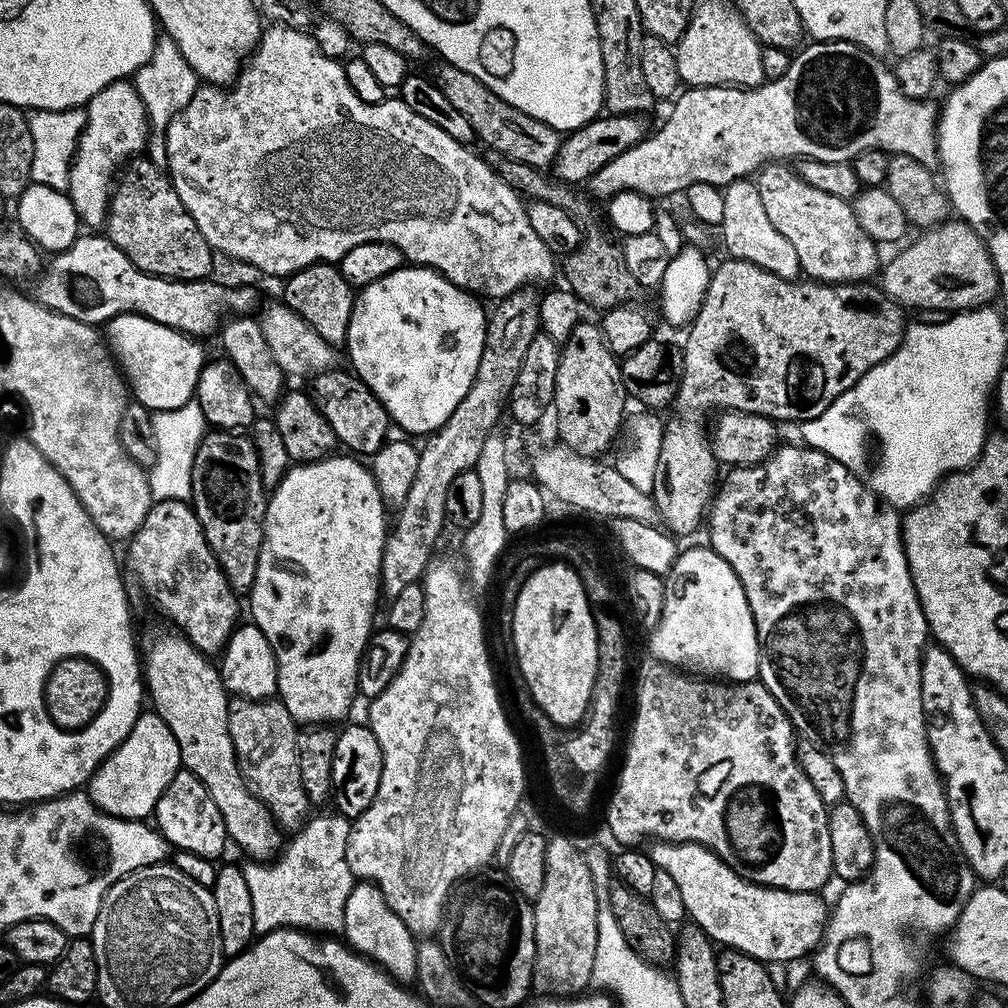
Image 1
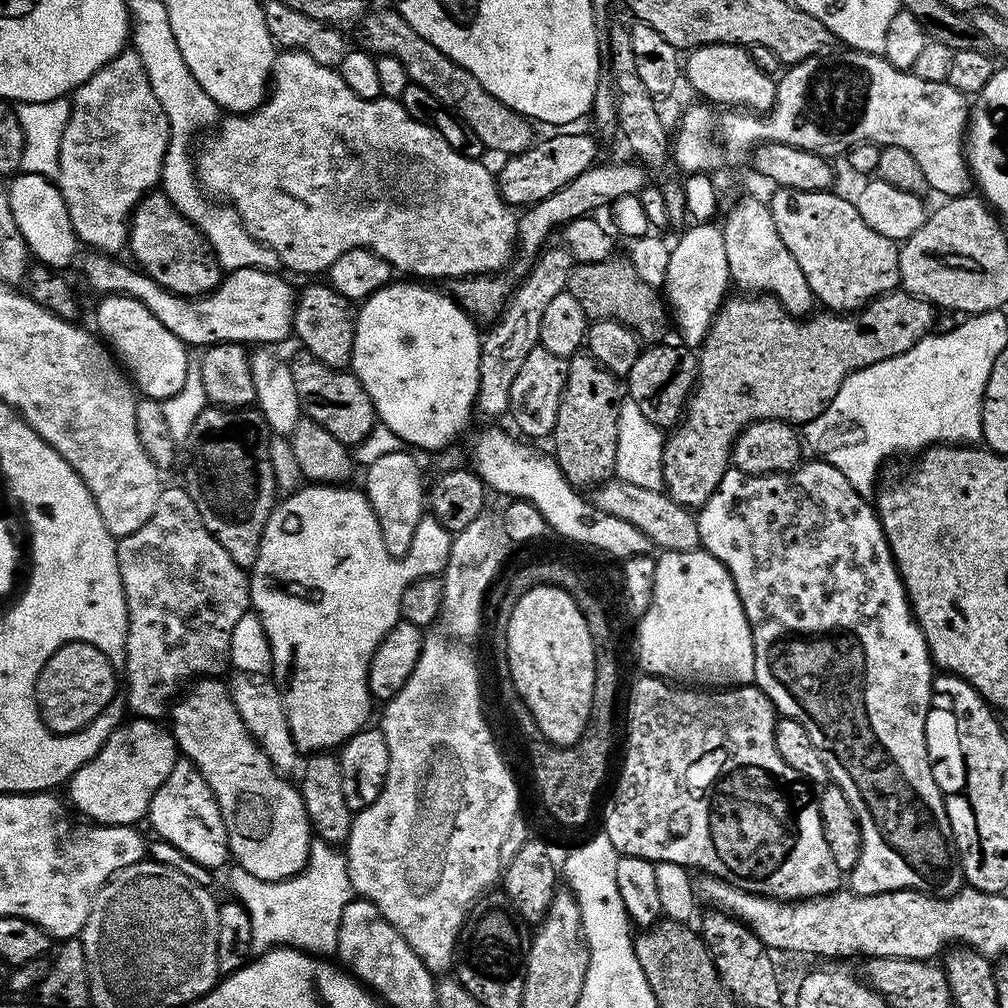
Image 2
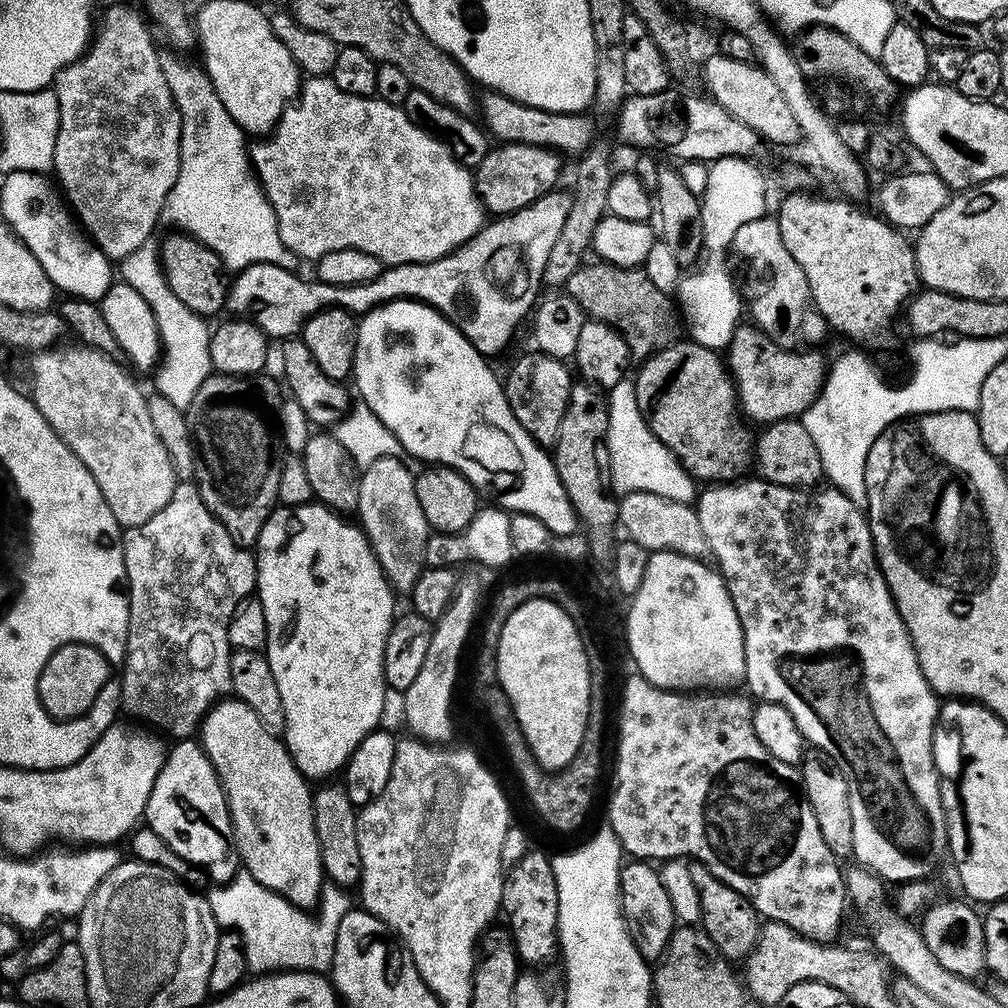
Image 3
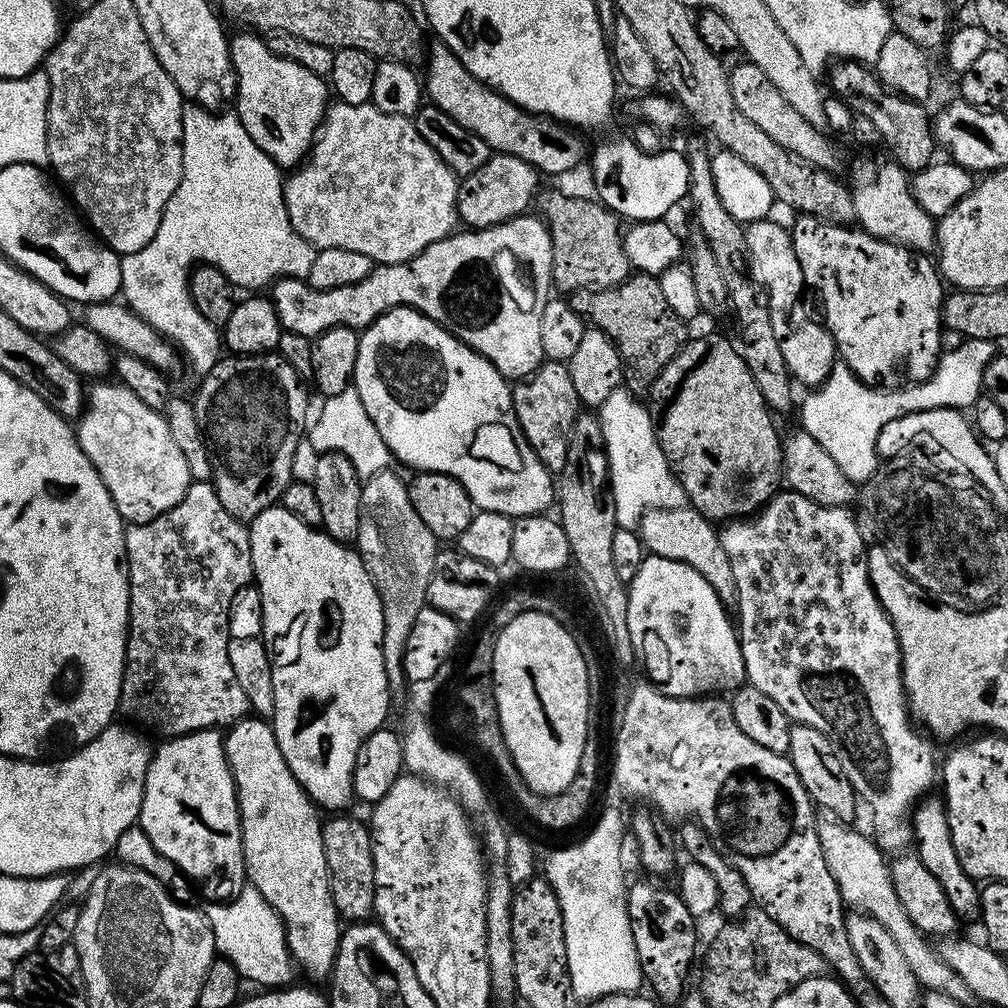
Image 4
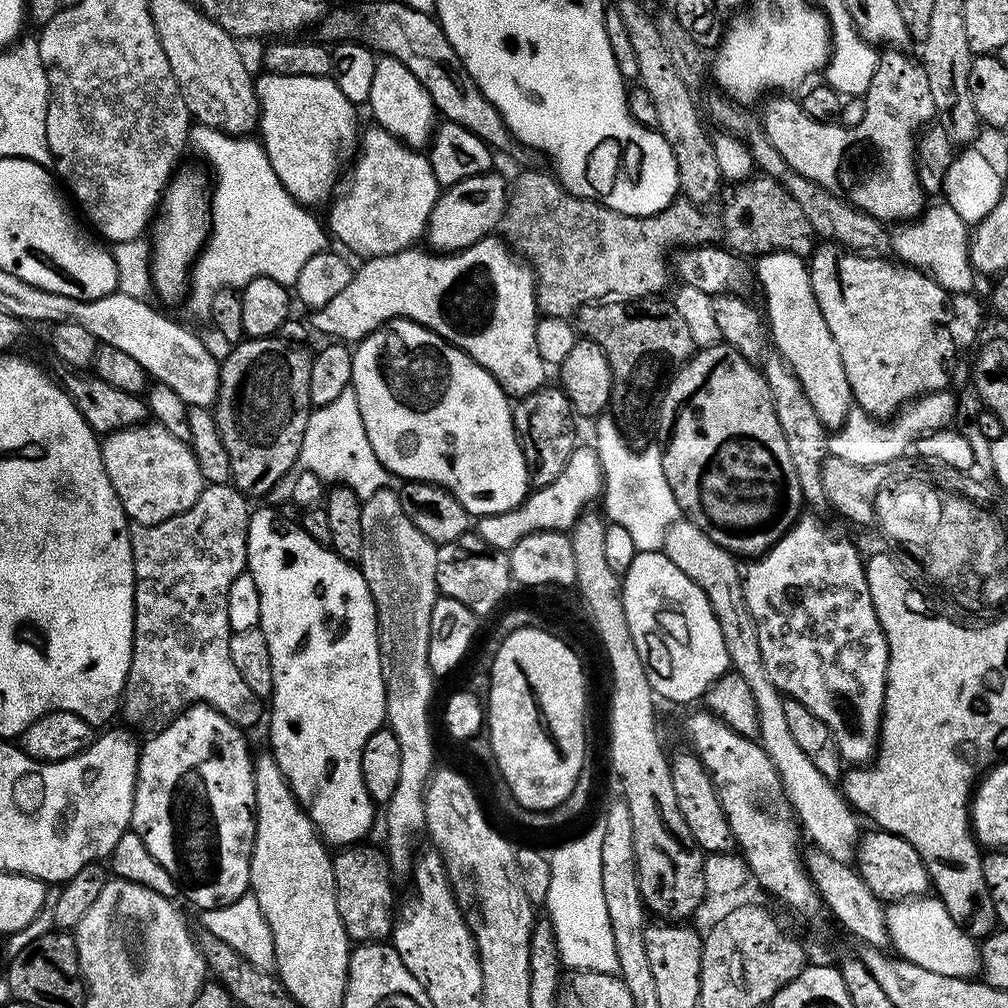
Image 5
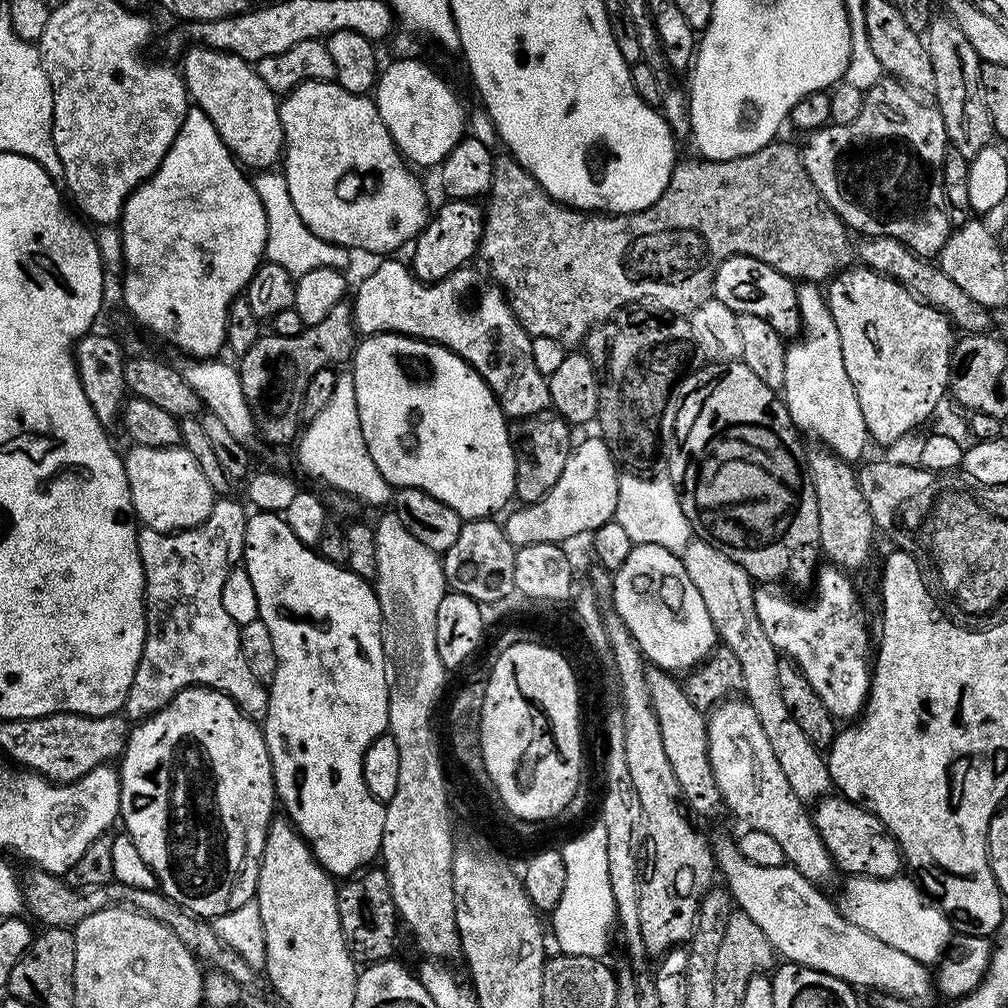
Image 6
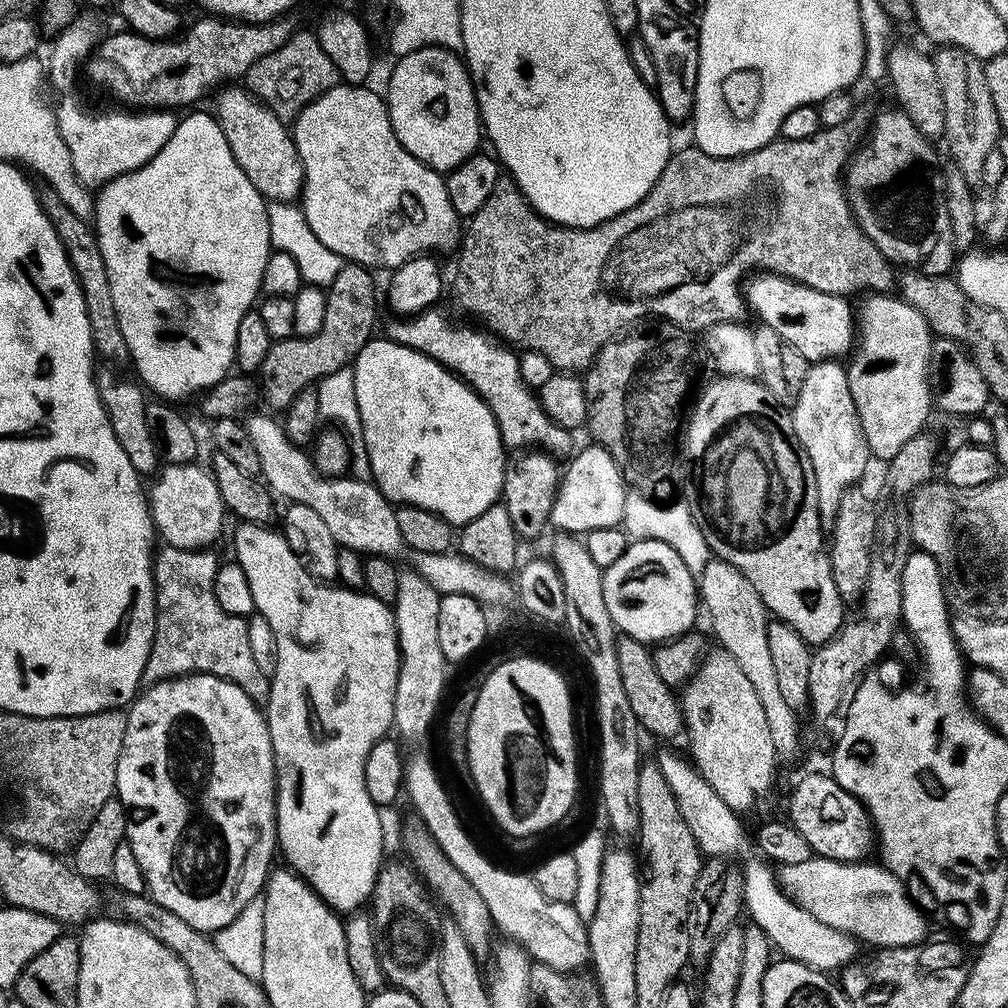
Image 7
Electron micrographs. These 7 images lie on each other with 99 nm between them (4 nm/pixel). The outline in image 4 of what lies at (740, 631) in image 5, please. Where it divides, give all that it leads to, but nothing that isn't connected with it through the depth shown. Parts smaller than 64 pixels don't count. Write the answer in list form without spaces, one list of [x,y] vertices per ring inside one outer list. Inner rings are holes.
[[[685,506],[678,509],[650,509],[640,520],[638,535],[651,555],[670,558],[698,570],[698,574],[702,574],[702,578],[706,578],[706,582],[714,586],[714,594],[718,594],[723,604],[735,605],[734,570],[730,566],[730,558],[726,558],[726,550],[722,550],[717,525],[696,508]],[[835,818],[817,819],[816,833],[822,846],[822,858],[826,858],[826,866],[830,866],[834,882],[838,882],[838,890],[845,905],[879,922],[888,931],[890,938],[898,942],[898,950],[902,950],[906,957],[906,966],[920,983],[921,989],[941,992],[957,1000],[960,1005],[967,1005],[967,1000],[971,1001],[973,994],[966,982],[962,982],[962,978],[958,978],[958,974],[950,970],[950,966],[941,959],[939,953],[927,944],[929,941],[925,935],[916,929],[914,922],[910,922],[906,910],[902,910],[902,902],[898,902],[898,894],[894,894],[889,861],[884,861],[887,860],[885,853],[880,851],[875,839],[871,835],[863,836],[862,833],[855,832],[845,821]]]

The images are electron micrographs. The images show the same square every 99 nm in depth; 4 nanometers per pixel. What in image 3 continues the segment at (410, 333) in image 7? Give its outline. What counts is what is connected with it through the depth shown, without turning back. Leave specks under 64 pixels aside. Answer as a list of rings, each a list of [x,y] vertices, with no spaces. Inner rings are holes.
[[[560,191],[545,192],[530,202],[530,206],[493,219],[493,224],[492,221],[485,223],[473,240],[468,240],[462,247],[455,248],[442,258],[417,264],[394,264],[385,267],[378,278],[374,278],[374,282],[362,282],[358,286],[330,286],[315,278],[303,280],[295,276],[297,273],[293,269],[277,264],[251,264],[249,268],[240,268],[237,276],[235,273],[228,290],[227,311],[233,317],[253,320],[269,338],[289,338],[303,333],[304,323],[327,308],[344,308],[353,314],[363,314],[381,308],[391,300],[418,300],[431,308],[437,308],[485,358],[493,358],[511,342],[516,327],[533,315],[538,303],[550,250],[554,242],[558,242],[558,234],[562,234],[562,222],[566,222],[572,205],[571,191]]]

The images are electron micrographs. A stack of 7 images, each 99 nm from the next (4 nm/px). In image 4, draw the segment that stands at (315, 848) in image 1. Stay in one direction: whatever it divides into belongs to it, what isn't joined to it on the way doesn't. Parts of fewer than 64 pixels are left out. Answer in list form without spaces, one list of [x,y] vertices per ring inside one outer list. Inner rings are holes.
[[[245,886],[227,902],[205,903],[202,911],[214,934],[217,953],[229,960],[247,983],[261,984],[264,990],[280,990],[293,983],[292,975],[297,975],[298,969],[288,949],[284,923],[256,888]]]

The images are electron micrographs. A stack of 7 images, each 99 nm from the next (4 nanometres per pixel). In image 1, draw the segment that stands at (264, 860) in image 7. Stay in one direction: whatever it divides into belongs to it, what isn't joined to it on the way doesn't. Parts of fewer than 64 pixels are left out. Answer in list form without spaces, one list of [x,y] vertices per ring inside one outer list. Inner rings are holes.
[[[187,770],[176,772],[170,786],[166,786],[162,798],[158,798],[154,824],[169,845],[182,852],[217,858],[216,856],[223,854],[224,844],[229,843],[228,831],[222,822],[218,806],[214,806],[214,798],[210,798],[200,779]]]

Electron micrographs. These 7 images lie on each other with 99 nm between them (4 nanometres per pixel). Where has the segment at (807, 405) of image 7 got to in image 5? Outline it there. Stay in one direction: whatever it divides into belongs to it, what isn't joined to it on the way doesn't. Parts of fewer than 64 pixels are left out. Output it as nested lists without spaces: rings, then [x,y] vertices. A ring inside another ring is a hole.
[[[765,252],[754,264],[754,276],[764,287],[764,300],[768,303],[766,324],[770,329],[770,340],[774,343],[775,351],[784,357],[784,361],[794,370],[806,398],[810,398],[810,406],[818,414],[825,429],[835,430],[844,423],[854,401],[850,382],[846,382],[846,370],[842,370],[842,358],[838,354],[838,345],[830,334],[830,326],[826,326],[826,318],[822,318],[822,310],[816,301],[812,289],[812,273],[805,257],[796,256],[793,252]]]

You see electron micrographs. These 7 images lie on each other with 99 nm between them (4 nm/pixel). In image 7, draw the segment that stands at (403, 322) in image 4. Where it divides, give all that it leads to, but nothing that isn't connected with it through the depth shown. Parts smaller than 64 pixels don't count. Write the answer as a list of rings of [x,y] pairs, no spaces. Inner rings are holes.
[[[373,338],[368,341],[366,346],[362,346],[362,350],[354,361],[352,373],[354,374],[354,394],[358,398],[358,410],[362,422],[362,436],[368,455],[368,465],[372,471],[371,479],[389,502],[396,506],[401,504],[422,506],[422,510],[430,510],[434,514],[438,514],[448,524],[463,526],[469,524],[474,518],[478,518],[478,514],[482,514],[482,510],[486,510],[491,504],[497,503],[501,499],[500,491],[504,485],[506,449],[500,440],[500,431],[484,399],[474,389],[469,388],[459,376],[449,372],[438,361],[431,360],[416,348],[407,348],[397,344],[395,340],[387,338],[381,338],[381,340]]]

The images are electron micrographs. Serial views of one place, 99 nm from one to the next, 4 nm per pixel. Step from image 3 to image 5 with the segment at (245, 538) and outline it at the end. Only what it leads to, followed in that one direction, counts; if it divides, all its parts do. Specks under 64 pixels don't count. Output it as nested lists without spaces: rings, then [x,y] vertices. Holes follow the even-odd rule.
[[[267,336],[266,338],[258,338],[257,340],[245,338],[238,344],[231,345],[227,349],[228,357],[219,361],[220,368],[220,385],[217,388],[216,401],[214,403],[214,415],[216,425],[218,426],[218,434],[222,438],[222,446],[226,446],[226,454],[230,456],[230,474],[232,475],[231,483],[242,495],[249,498],[255,496],[264,496],[273,491],[276,485],[285,479],[284,475],[293,467],[297,467],[300,451],[302,450],[302,438],[306,434],[306,422],[311,414],[313,406],[310,402],[310,366],[312,365],[313,353],[307,352],[307,347],[290,344],[278,337]]]

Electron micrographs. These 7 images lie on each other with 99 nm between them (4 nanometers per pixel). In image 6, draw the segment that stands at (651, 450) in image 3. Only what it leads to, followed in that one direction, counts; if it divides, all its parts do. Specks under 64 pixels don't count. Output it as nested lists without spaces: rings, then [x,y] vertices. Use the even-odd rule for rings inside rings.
[[[621,475],[613,519],[625,528],[625,533],[629,535],[633,545],[658,545],[679,556],[688,549],[694,536],[689,520],[682,513],[676,487],[667,478],[647,480],[644,476]]]

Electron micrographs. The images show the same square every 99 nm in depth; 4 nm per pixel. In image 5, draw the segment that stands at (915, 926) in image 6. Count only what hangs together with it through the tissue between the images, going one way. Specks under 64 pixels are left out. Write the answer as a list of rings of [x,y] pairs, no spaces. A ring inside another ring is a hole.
[[[939,898],[928,899],[898,900],[885,907],[884,922],[891,947],[896,947],[895,955],[922,966],[922,970],[934,970],[934,974],[963,980],[975,977],[981,971],[977,941],[971,940],[973,937],[956,922]]]

